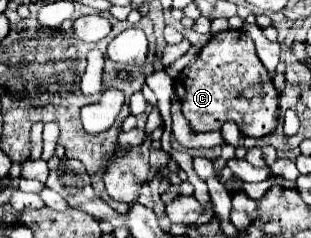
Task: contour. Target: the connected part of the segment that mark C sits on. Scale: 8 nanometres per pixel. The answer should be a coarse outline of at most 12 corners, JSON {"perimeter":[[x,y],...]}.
{"perimeter":[[242,30],[174,78],[194,132],[278,124],[278,92]]}

